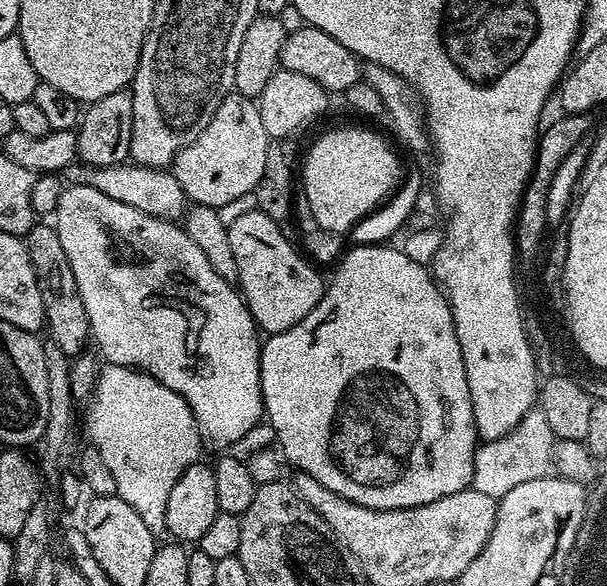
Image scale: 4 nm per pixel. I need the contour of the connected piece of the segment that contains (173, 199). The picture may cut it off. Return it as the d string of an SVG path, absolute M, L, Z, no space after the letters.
M127 161L107 167L74 165L69 168L69 175L71 184L81 183L84 180L92 189L100 189L100 193L112 197L112 201L132 205L132 209L140 209L140 213L148 213L157 219L178 221L188 210L188 200L184 189L180 189L180 181L176 181L174 172L170 169L141 167L139 163Z

